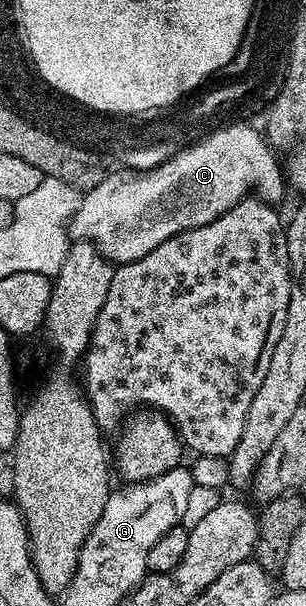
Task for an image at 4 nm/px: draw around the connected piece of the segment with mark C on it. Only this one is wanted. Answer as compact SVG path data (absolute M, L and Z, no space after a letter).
M225 123L213 140L206 141L192 152L168 159L154 173L133 176L123 173L116 181L121 193L112 181L106 181L98 192L85 202L84 209L77 214L75 222L68 224L68 232L78 241L90 241L114 266L126 265L135 259L143 259L147 251L155 251L159 243L171 239L188 229L211 223L223 215L235 203L254 193L262 201L277 203L287 193L285 174L278 154L269 146L266 135L260 128L252 129L244 123Z

